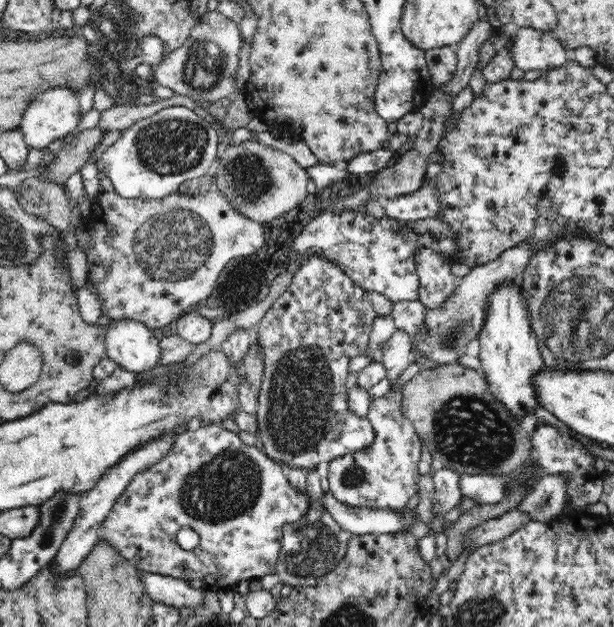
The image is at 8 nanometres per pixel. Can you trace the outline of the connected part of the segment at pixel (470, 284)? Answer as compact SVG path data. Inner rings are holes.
M522 241L514 248L504 251L496 260L486 265L472 268L470 273L463 279L458 279L458 289L450 300L437 310L427 309L427 320L425 325L425 336L415 343L415 346L439 364L453 364L460 355L467 351L468 343L478 337L484 313L486 313L486 300L489 294L497 289L497 286L520 278L521 273L526 269L532 255L536 250L530 241Z

